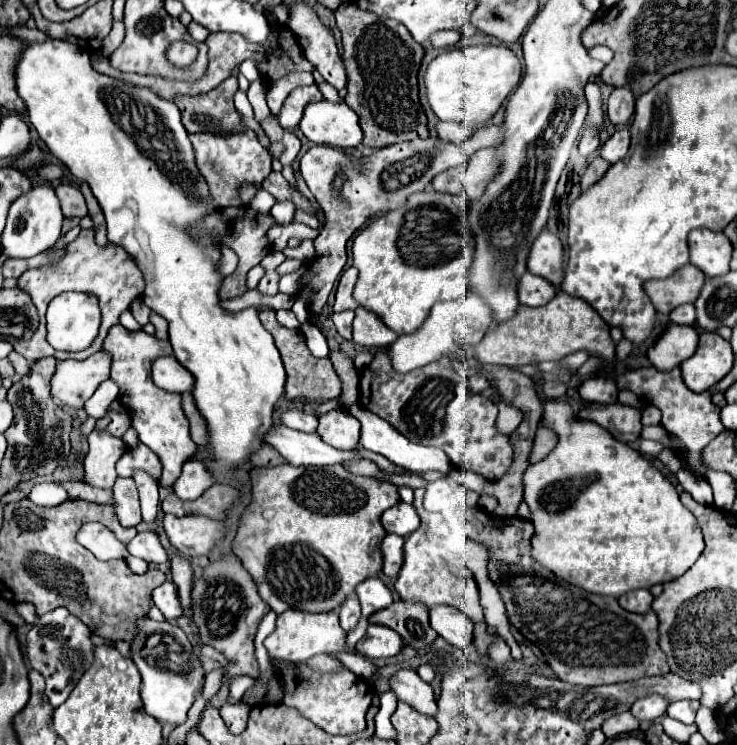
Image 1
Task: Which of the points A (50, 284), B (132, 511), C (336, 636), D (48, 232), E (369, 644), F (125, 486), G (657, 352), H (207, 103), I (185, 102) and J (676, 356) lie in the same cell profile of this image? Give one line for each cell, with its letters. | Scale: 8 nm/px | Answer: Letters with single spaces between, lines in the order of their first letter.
A
B F
C
D
E
G J
H I

